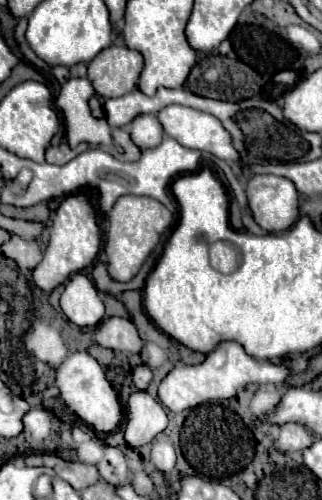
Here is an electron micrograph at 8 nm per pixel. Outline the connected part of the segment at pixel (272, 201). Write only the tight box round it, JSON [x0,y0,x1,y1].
[246,174,298,232]

